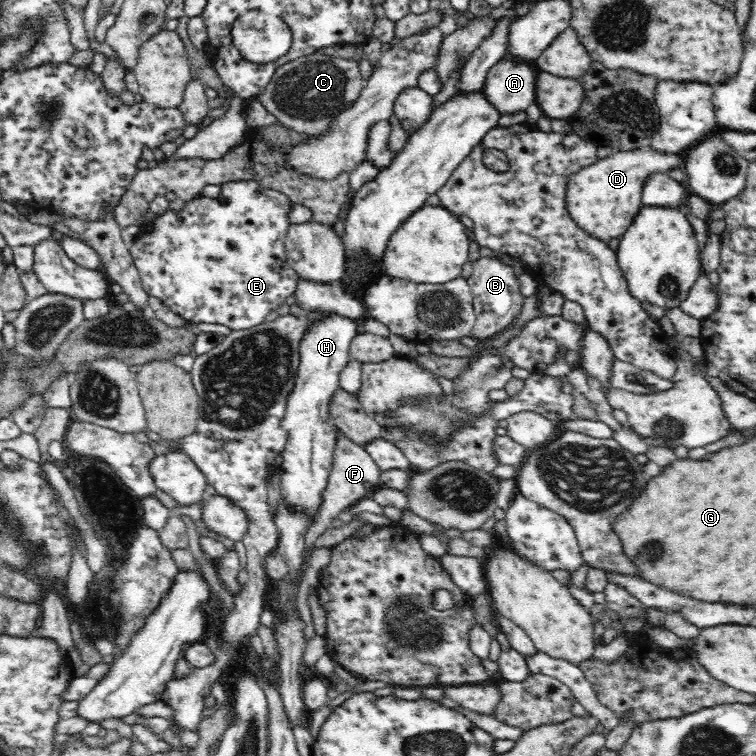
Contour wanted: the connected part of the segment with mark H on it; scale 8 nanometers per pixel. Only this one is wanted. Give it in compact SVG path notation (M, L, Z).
M332 313L329 318L317 321L300 344L300 366L294 390L288 395L285 415L280 428L286 433L286 442L280 455L280 496L290 512L302 512L315 522L320 515L323 495L328 485L333 465L333 452L339 429L330 422L329 408L332 397L339 388L342 369L352 359L349 346L358 334L356 321Z

